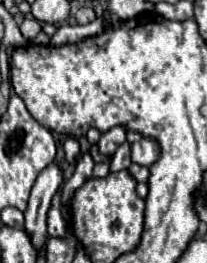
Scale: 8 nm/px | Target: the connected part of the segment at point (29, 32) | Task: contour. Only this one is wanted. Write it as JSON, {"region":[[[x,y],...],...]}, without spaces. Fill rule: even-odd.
{"region":[[[28,17],[28,19],[24,19],[24,23],[20,25],[20,31],[22,31],[22,35],[24,35],[26,39],[34,39],[34,37],[40,33],[40,23],[38,23],[36,19]]]}

